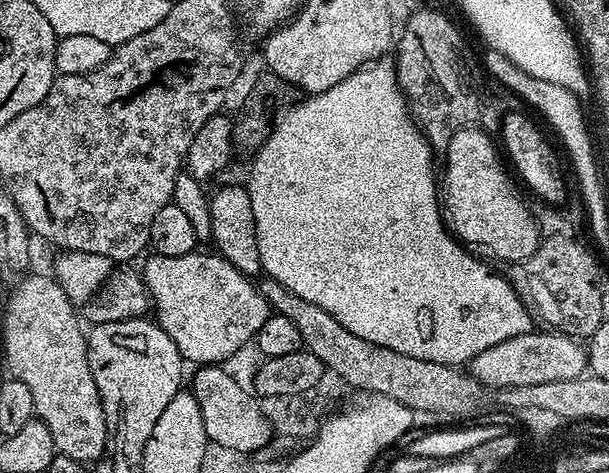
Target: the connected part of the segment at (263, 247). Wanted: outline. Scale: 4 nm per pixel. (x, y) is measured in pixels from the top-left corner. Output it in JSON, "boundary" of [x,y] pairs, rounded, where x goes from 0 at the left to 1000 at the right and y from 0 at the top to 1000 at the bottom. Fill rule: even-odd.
{"boundary":[[[624,127],[616,135],[606,135],[596,148],[585,148],[575,161],[568,161],[555,178],[548,178],[548,186],[532,190],[525,199],[506,199],[494,205],[484,220],[471,226],[468,241],[453,258],[453,268],[447,266],[440,277],[440,292],[429,304],[425,317],[412,336],[414,362],[407,368],[407,385],[404,383],[404,400],[411,419],[411,440],[415,442],[417,474],[420,476],[420,505],[424,507],[424,533],[427,535],[427,558],[432,577],[438,586],[456,592],[456,600],[463,600],[470,609],[476,609],[476,617],[483,617],[483,626],[489,626],[496,634],[502,634],[511,647],[522,649],[524,655],[534,655],[542,668],[548,668],[548,677],[555,677],[555,685],[562,685],[562,693],[568,693],[575,702],[581,702],[581,710],[594,710],[594,719],[608,719],[614,727],[621,727],[627,736],[647,736],[647,744],[660,744],[660,753],[680,753],[686,761],[700,761],[701,765],[722,765],[727,774],[754,776],[759,767],[773,767],[778,753],[785,753],[791,744],[798,744],[798,736],[811,736],[811,727],[824,727],[824,719],[842,715],[852,706],[869,704],[875,696],[875,666],[870,662],[869,649],[860,645],[859,634],[847,622],[847,611],[841,605],[839,594],[833,586],[828,588],[821,579],[813,579],[806,571],[810,564],[800,552],[790,550],[780,537],[770,533],[744,497],[739,493],[737,480],[732,476],[731,463],[726,459],[726,436],[719,425],[719,376],[709,370],[709,342],[713,345],[713,328],[709,311],[703,304],[703,294],[691,268],[686,264],[681,247],[673,239],[673,226],[665,209],[663,197],[657,192],[657,175],[650,169],[650,150],[642,137],[635,140],[635,129]]]}

